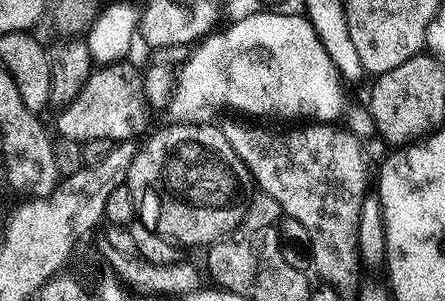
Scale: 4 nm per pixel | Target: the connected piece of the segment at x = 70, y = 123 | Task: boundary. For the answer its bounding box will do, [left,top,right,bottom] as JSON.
[55,64,136,144]

